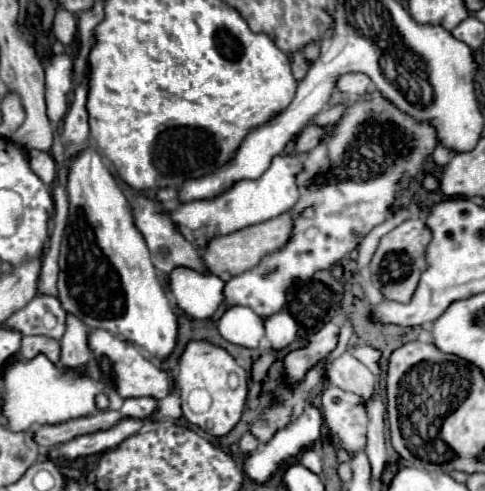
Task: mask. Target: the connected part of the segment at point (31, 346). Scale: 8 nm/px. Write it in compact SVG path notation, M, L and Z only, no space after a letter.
M29 335L29 337L23 337L21 341L21 349L19 353L25 357L25 359L31 359L35 357L35 353L47 353L47 357L51 357L51 361L59 361L59 341L57 339L51 339L51 337L43 337L43 335Z

